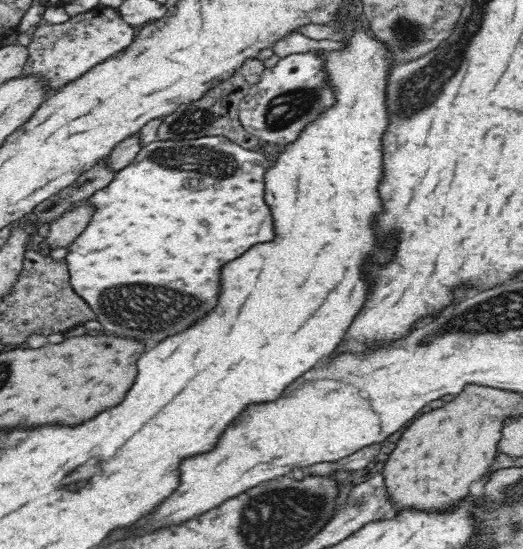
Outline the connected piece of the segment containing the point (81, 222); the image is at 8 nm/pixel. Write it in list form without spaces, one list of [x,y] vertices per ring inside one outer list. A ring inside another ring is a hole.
[[[81,202],[62,214],[49,225],[46,243],[50,249],[65,248],[70,245],[88,225],[94,206]]]

